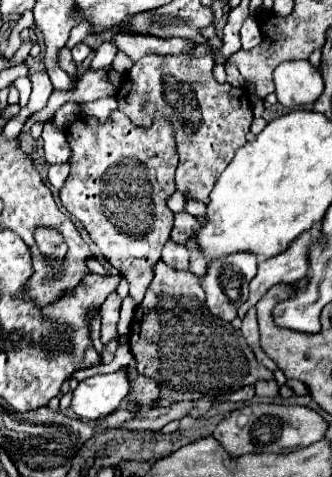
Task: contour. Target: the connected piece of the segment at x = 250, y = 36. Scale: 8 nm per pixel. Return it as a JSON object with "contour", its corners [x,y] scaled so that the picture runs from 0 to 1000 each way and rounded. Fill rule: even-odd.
{"contour":[[[753,34],[753,38],[735,46],[729,63],[723,63],[729,101],[735,101],[735,105],[753,105],[753,101],[765,101],[765,88],[783,88],[783,84],[789,84],[789,75],[783,75],[783,55],[777,55],[777,46]]]}

